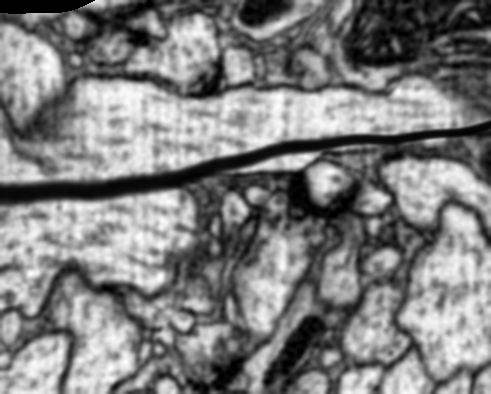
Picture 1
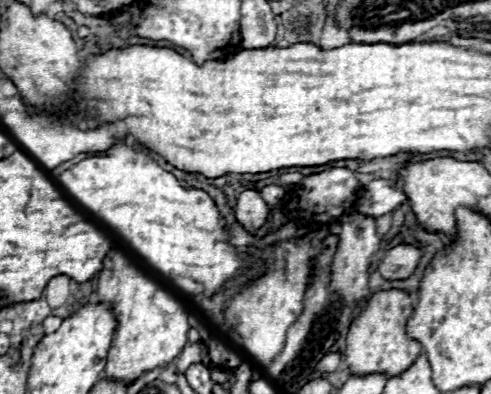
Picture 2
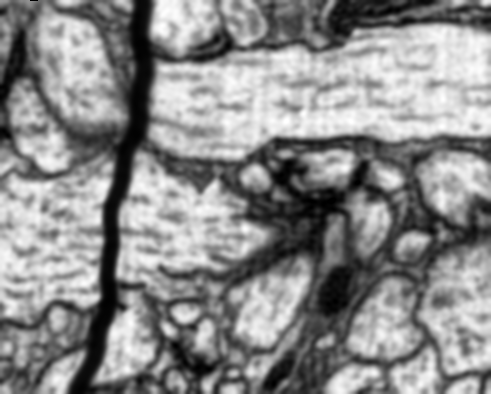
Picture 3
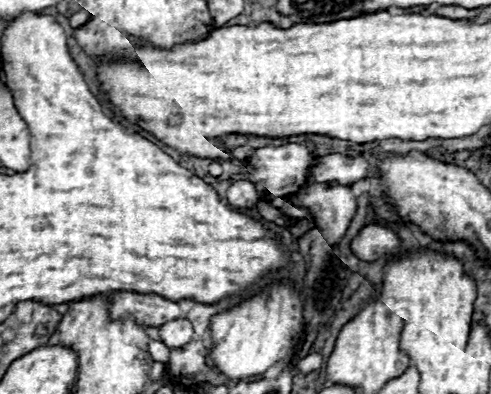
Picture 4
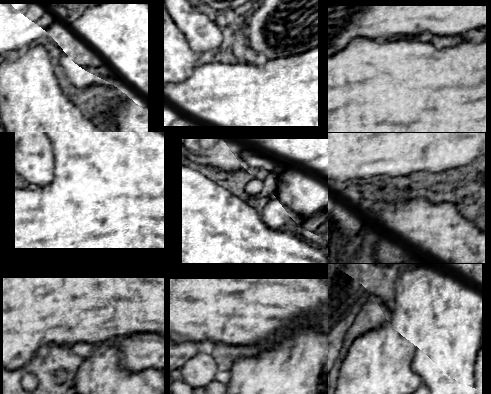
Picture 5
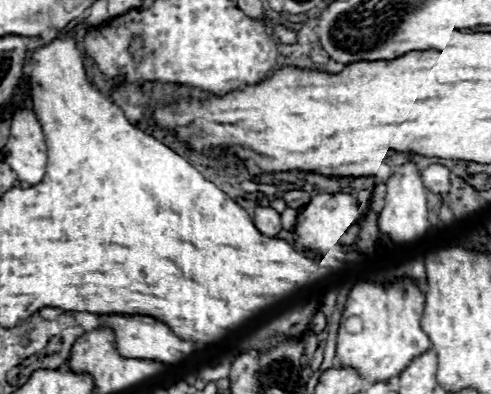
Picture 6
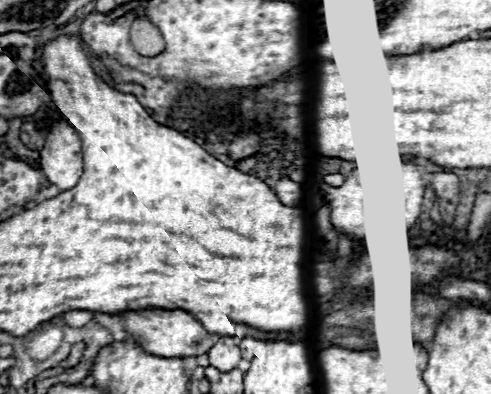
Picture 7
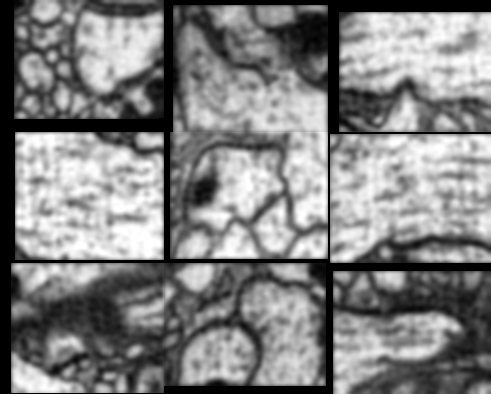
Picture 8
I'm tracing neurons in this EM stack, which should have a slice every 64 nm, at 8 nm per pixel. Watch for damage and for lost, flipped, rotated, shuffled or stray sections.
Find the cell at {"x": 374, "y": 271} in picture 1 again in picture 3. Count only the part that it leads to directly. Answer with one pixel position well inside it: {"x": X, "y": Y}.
{"x": 409, "y": 248}

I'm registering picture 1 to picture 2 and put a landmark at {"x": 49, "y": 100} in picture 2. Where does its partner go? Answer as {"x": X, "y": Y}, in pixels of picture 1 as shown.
{"x": 40, "y": 139}

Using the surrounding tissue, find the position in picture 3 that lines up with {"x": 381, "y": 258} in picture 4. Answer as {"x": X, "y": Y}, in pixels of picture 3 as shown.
{"x": 427, "y": 262}

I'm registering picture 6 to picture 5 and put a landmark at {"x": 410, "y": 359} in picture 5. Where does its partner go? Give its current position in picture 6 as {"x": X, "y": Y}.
{"x": 416, "y": 309}

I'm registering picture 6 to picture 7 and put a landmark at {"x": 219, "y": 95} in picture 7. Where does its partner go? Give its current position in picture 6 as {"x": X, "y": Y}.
{"x": 202, "y": 105}

